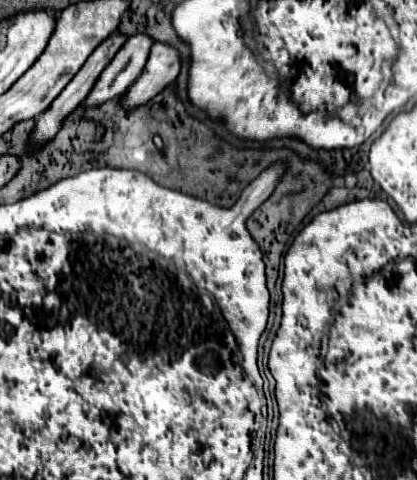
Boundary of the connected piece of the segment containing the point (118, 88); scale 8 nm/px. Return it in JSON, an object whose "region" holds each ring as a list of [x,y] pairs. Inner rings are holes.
{"region":[[[144,34],[128,38],[118,54],[112,58],[112,62],[102,70],[102,74],[96,80],[96,86],[92,86],[90,94],[84,100],[84,108],[100,106],[102,102],[108,102],[128,90],[128,86],[140,76],[148,52],[150,52],[152,40]]]}

